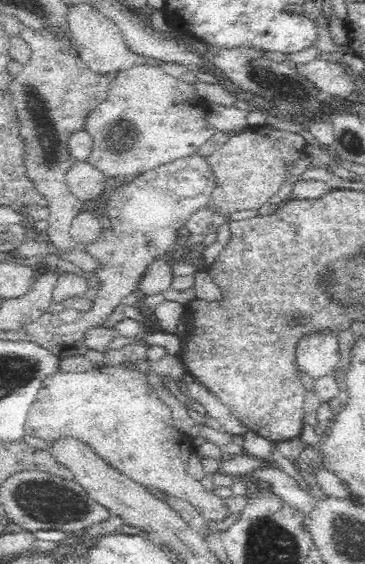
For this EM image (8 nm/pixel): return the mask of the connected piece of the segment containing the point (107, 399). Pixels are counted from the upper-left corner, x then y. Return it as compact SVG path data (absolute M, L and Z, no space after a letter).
M146 357L132 363L132 366L102 366L88 372L58 372L46 378L38 389L25 416L25 433L43 440L74 435L94 448L108 464L139 485L152 486L168 497L174 496L190 502L206 521L222 522L230 515L230 508L223 498L218 497L214 491L208 492L188 475L187 461L193 452L191 434L184 434L174 426L170 405L158 395L156 384L152 384L150 378L154 378L154 375Z

